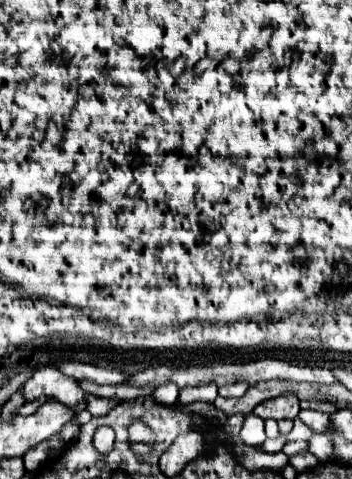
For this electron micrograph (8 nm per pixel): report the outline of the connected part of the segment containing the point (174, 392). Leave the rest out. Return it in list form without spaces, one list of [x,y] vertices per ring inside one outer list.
[[[164,383],[156,387],[150,397],[162,405],[174,405],[174,401],[178,401],[178,387],[174,383]]]

